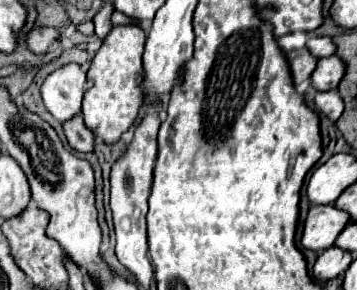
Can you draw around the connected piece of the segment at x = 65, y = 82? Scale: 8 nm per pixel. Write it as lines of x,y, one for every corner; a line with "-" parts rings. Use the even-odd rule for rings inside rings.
68,63
56,71
52,71
42,83
42,101
46,109
64,123
66,119
80,113
82,95
88,89
86,73
80,65

